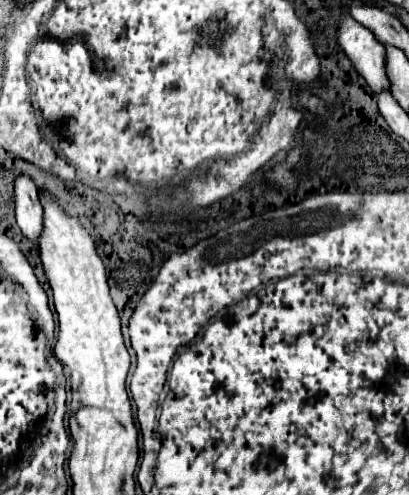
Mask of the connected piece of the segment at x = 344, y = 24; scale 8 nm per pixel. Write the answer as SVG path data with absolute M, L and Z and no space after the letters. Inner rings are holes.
M342 16L338 22L338 44L354 64L356 72L368 82L374 92L390 88L384 70L384 46L368 28L364 28L352 16Z

